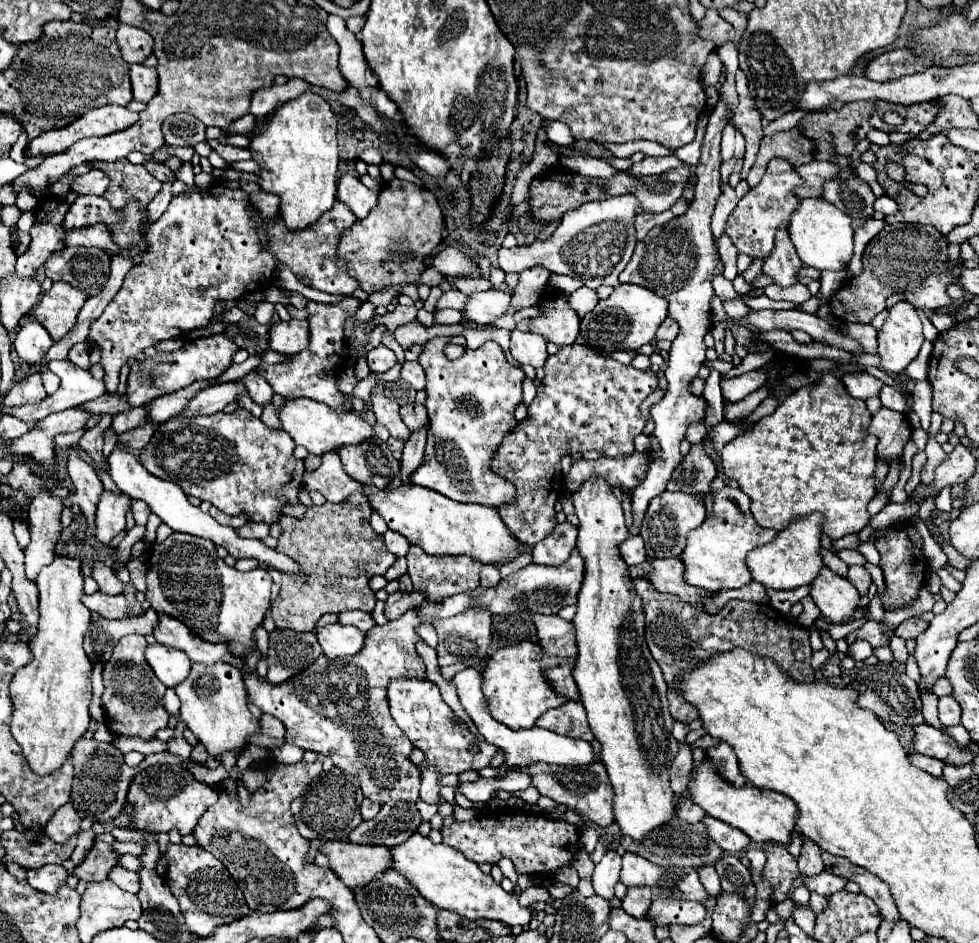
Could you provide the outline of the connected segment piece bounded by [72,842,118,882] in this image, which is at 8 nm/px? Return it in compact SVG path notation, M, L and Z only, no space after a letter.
M96 842L92 846L92 850L86 854L86 858L82 860L80 866L76 866L72 870L72 874L76 878L82 878L86 882L92 880L104 880L108 876L108 870L118 864L118 854L112 852L110 844L104 842Z

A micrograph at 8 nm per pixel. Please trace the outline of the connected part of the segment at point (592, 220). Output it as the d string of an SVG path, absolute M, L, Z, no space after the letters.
M632 194L582 204L578 210L572 210L562 218L560 226L548 240L534 240L528 246L500 248L498 266L504 272L522 272L526 268L542 266L548 272L578 278L588 288L618 286L618 274L626 268L636 246L636 230L632 228L636 212L638 200Z

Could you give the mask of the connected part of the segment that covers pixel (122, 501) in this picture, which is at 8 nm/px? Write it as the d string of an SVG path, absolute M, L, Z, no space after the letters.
M102 492L98 510L96 510L96 540L104 546L110 544L114 536L118 536L126 528L126 512L130 508L130 496Z

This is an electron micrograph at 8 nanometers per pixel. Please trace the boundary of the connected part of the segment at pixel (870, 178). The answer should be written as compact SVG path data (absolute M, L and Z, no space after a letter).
M858 163L856 165L856 173L863 181L870 185L872 192L877 198L885 195L884 189L877 182L877 173L870 164Z

